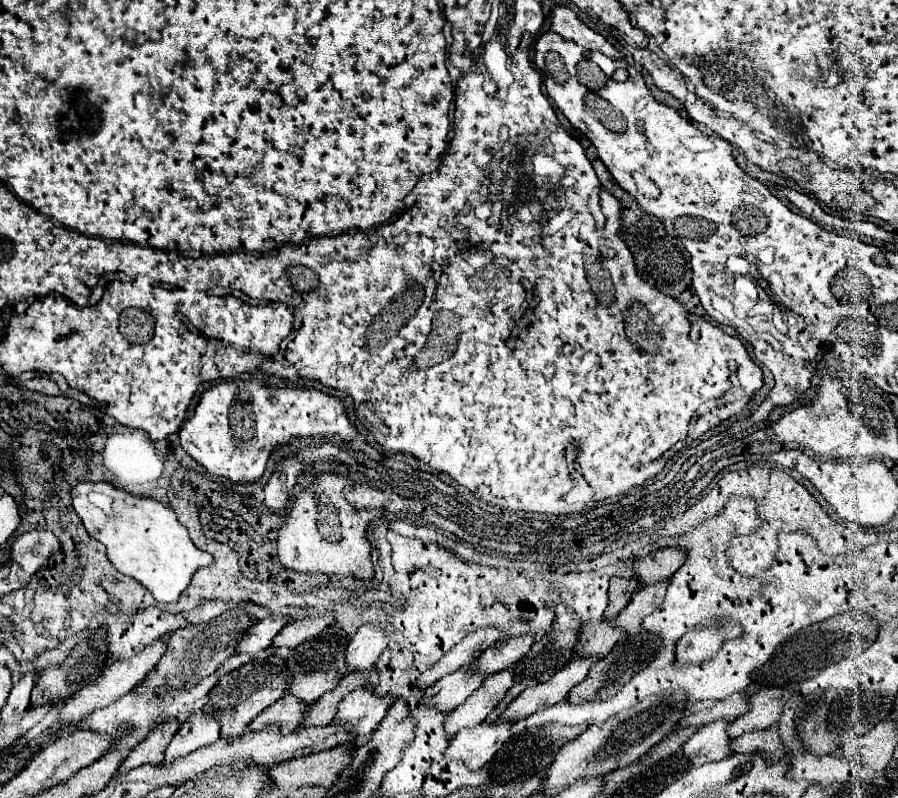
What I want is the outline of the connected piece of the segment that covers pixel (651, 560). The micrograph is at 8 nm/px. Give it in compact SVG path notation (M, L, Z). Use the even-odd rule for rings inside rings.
M664 548L646 558L638 558L634 562L634 578L640 584L652 586L656 582L668 580L680 568L682 562L684 562L684 550Z

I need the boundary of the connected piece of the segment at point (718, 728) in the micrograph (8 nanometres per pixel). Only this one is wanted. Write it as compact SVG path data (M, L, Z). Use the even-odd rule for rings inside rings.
M720 720L716 724L708 724L700 728L694 736L690 736L682 746L682 752L688 758L688 762L692 766L702 766L702 764L710 764L726 758L730 754L728 744L732 740L726 728L728 728L728 722Z

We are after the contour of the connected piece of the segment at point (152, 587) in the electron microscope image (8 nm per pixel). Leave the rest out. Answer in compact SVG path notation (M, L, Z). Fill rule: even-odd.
M78 482L72 488L72 506L88 534L106 546L114 568L144 584L160 604L178 602L196 570L214 564L212 554L192 544L188 530L176 520L174 510L154 498L136 498L104 482Z

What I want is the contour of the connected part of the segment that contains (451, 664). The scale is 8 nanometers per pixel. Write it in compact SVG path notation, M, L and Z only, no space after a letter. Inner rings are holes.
M486 628L486 630L478 630L478 632L468 634L448 654L444 654L440 658L440 662L436 662L432 668L428 668L426 672L422 672L416 678L414 686L418 690L424 690L428 686L436 684L446 674L452 674L452 672L460 670L462 666L474 662L476 656L480 656L480 652L484 652L488 646L492 646L498 638L500 638L500 632L496 632L496 628Z

